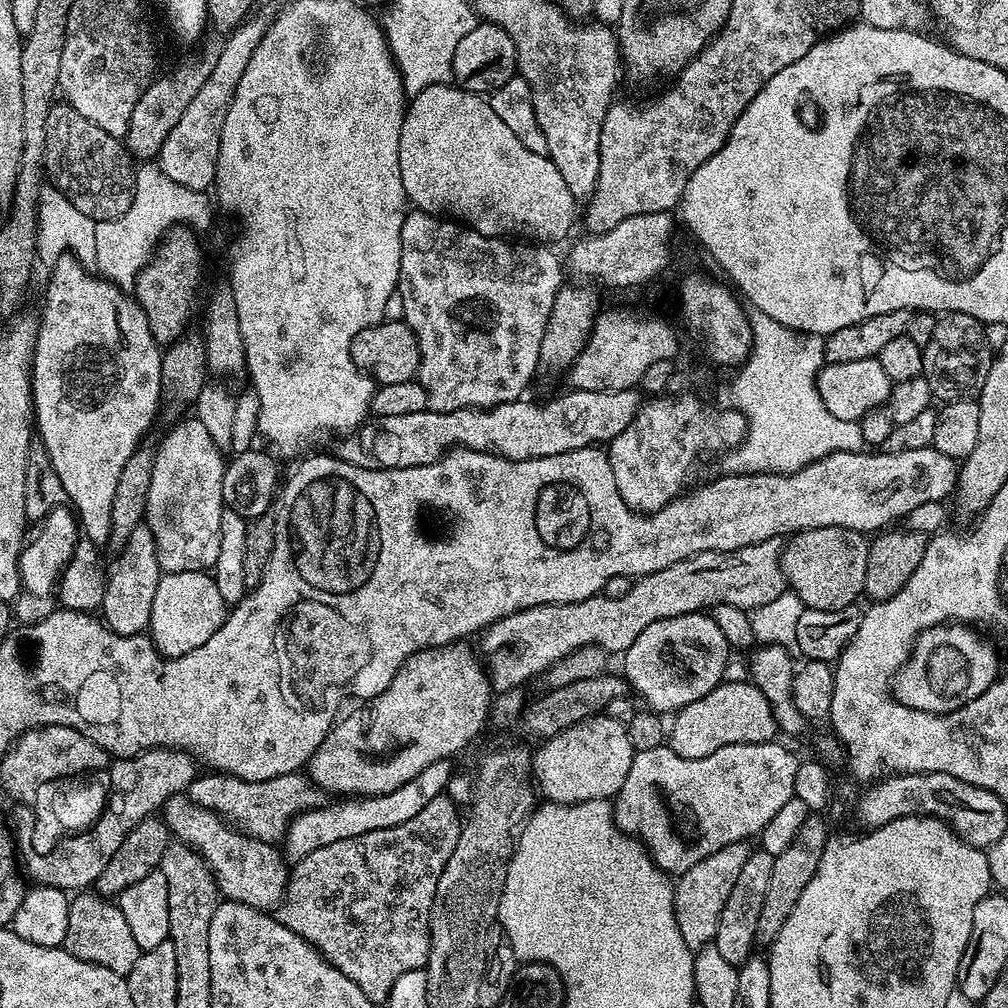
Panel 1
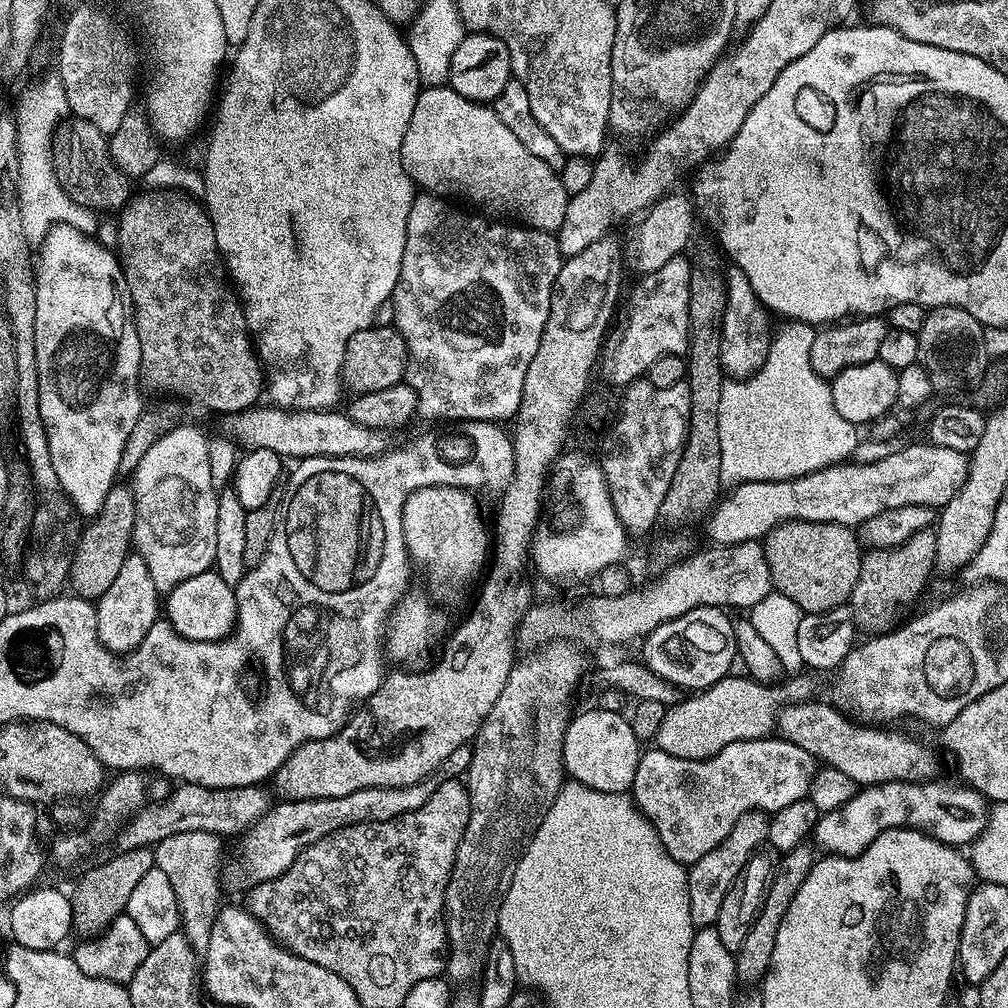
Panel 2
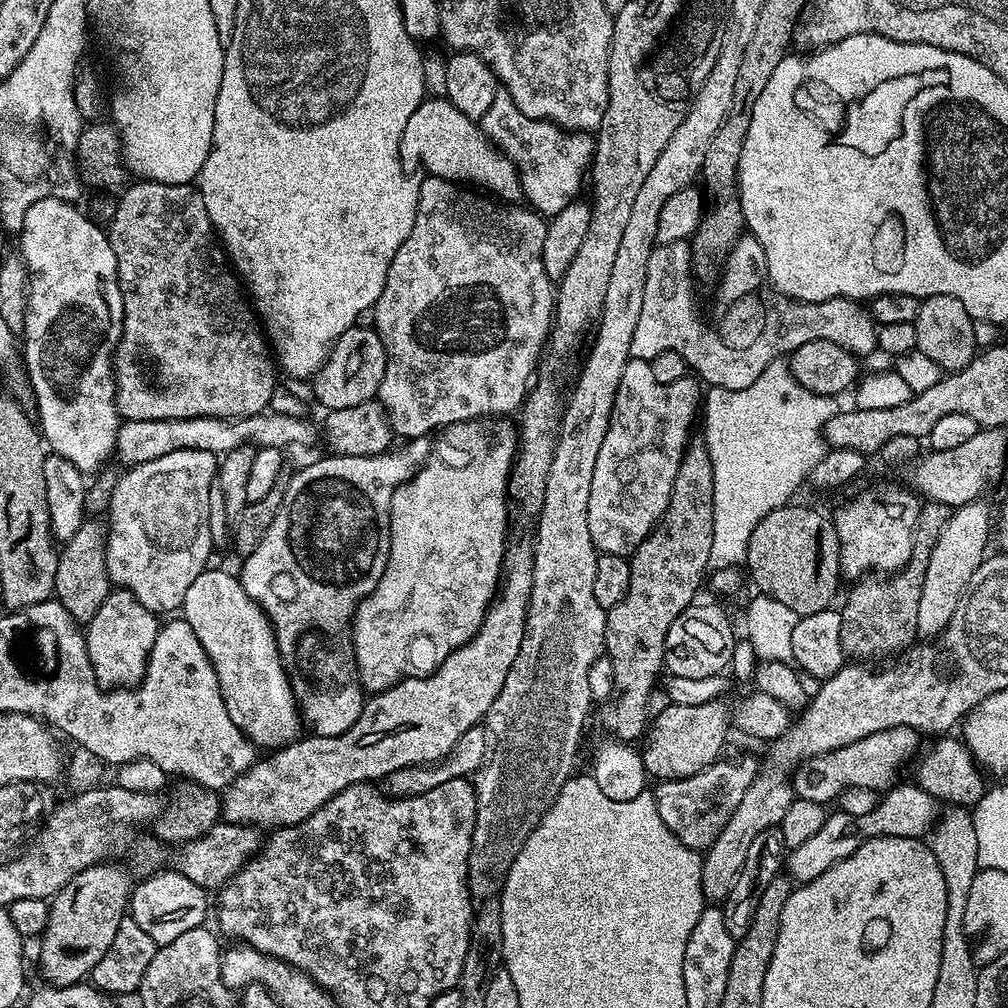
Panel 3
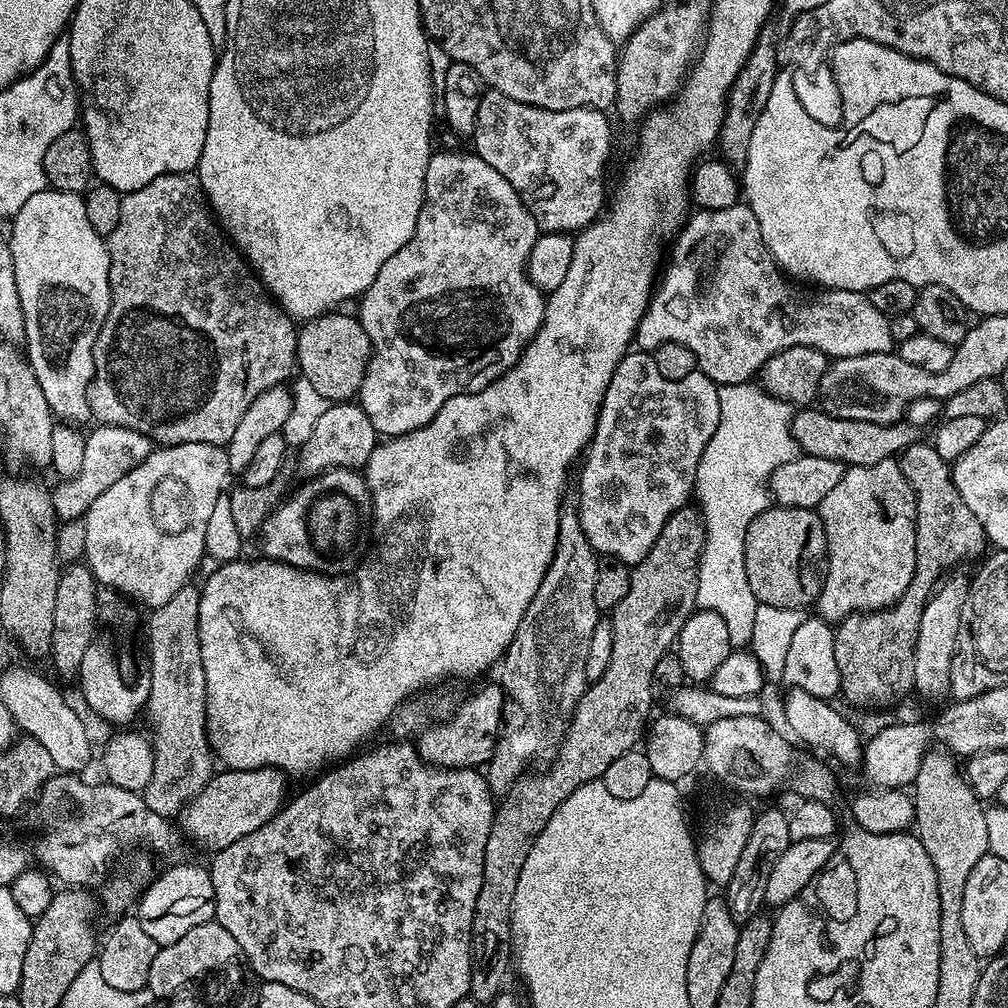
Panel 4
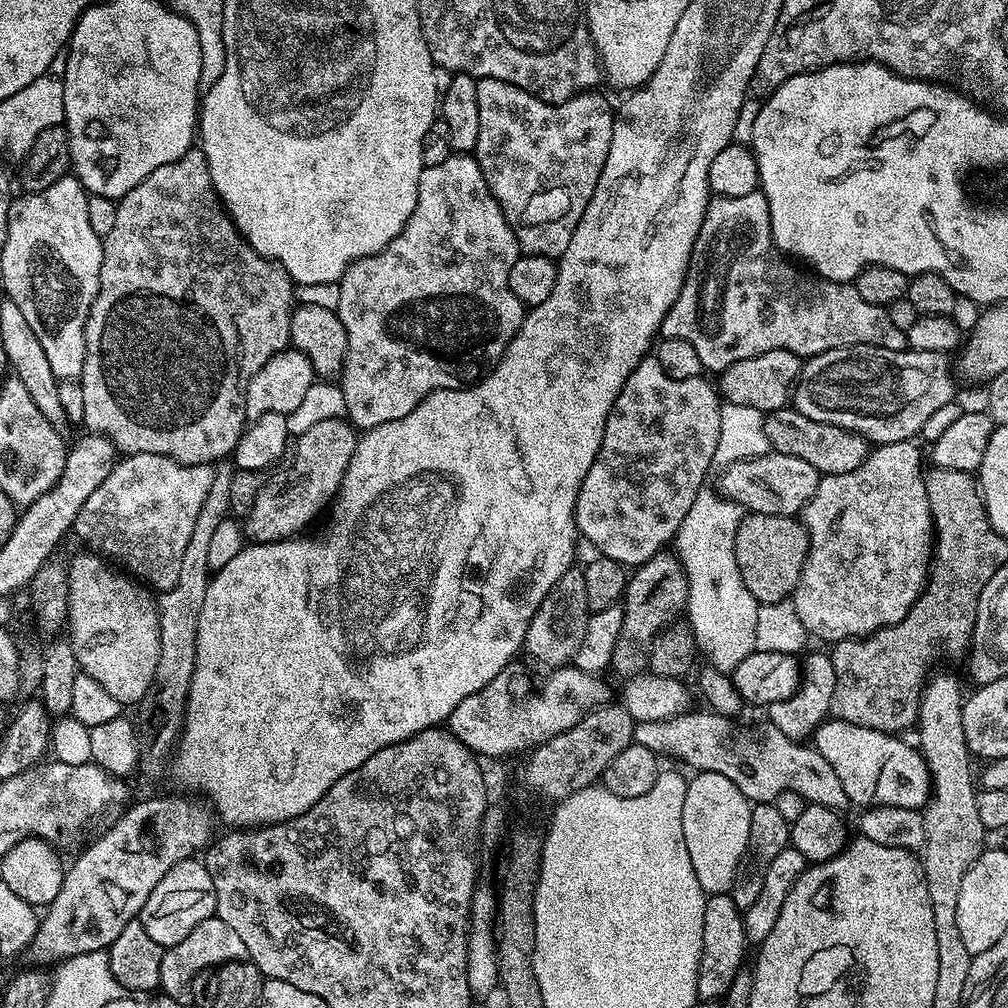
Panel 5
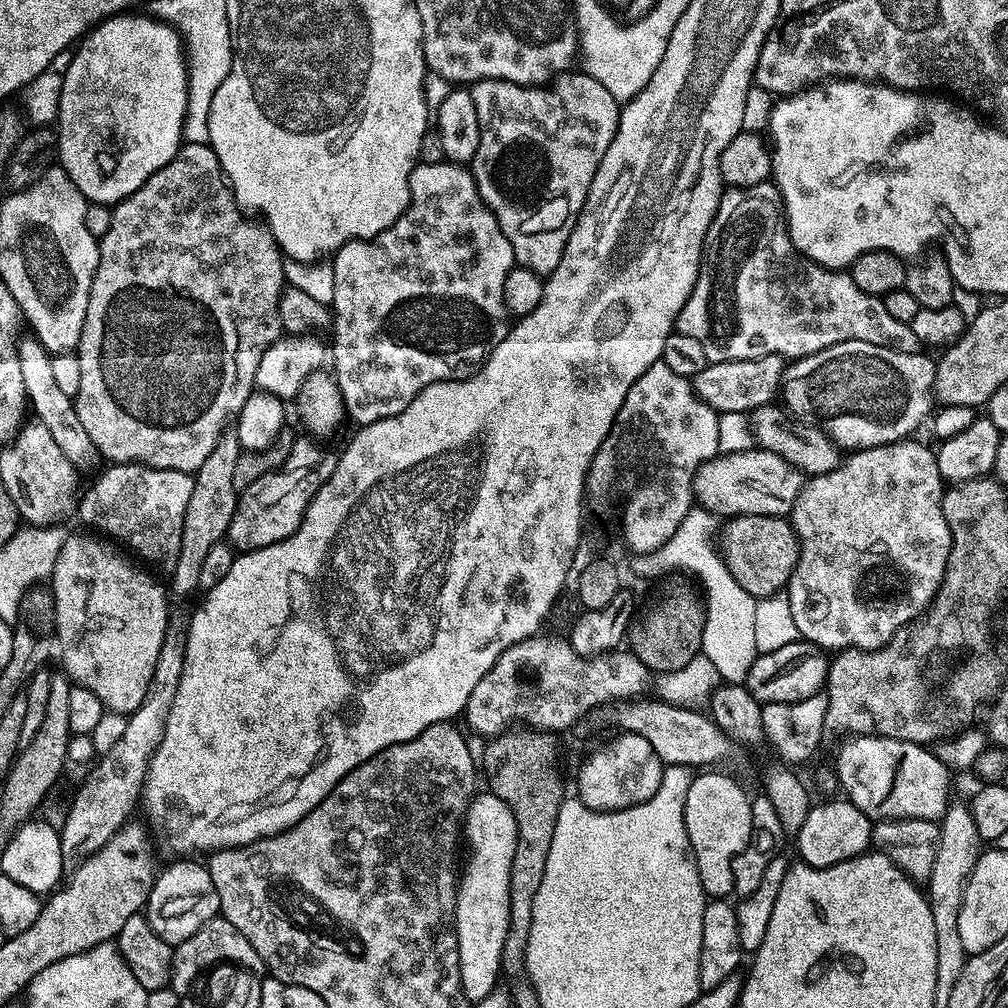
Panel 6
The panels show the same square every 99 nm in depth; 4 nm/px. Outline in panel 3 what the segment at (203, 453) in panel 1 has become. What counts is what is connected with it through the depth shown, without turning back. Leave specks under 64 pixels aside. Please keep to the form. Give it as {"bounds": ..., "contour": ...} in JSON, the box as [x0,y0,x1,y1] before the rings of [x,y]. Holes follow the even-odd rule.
{"bounds":[106,450,218,614],"contour":[[[174,450],[174,454],[162,454],[162,458],[154,458],[152,462],[131,465],[121,475],[118,486],[114,488],[114,494],[110,498],[106,513],[106,570],[108,571],[108,579],[117,589],[134,594],[134,598],[138,598],[138,602],[142,602],[142,606],[146,606],[146,610],[157,614],[163,614],[163,612],[168,612],[164,614],[172,614],[175,613],[172,612],[175,608],[176,611],[183,609],[186,590],[190,590],[194,578],[198,578],[198,574],[202,574],[209,567],[210,561],[208,559],[211,558],[212,551],[214,551],[214,545],[210,538],[209,497],[210,486],[216,479],[217,467],[218,457],[212,452],[206,450]]]}

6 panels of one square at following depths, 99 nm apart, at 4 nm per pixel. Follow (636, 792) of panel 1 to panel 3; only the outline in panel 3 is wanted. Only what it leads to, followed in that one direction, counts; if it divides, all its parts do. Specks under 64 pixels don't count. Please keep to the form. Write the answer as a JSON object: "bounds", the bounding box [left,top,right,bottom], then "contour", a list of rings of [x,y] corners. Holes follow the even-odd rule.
{"bounds":[654,726,921,850],"contour":[[[898,726],[875,732],[858,742],[850,742],[838,750],[830,750],[821,756],[811,756],[809,760],[796,765],[790,777],[793,793],[801,800],[818,802],[825,806],[831,805],[831,800],[833,803],[847,788],[854,786],[874,790],[877,794],[883,793],[897,783],[896,775],[899,774],[900,767],[917,755],[921,747],[920,739],[921,733],[915,728]],[[744,756],[741,760],[726,760],[720,758],[715,764],[700,773],[689,777],[679,777],[676,780],[663,780],[656,784],[654,795],[658,814],[662,814],[662,822],[682,842],[682,846],[697,850],[707,850],[718,838],[718,834],[730,822],[730,814],[742,802],[742,794],[754,782],[758,773],[758,760],[752,756]]]}

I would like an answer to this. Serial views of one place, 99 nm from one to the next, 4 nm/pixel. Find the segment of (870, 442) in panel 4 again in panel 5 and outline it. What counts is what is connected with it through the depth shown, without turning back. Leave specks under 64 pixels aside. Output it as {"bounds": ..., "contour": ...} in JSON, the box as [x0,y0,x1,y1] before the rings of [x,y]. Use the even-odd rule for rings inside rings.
{"bounds":[764,406,870,476],"contour":[[[791,406],[767,413],[764,429],[771,451],[790,454],[794,458],[806,458],[814,470],[825,476],[850,474],[850,470],[858,470],[870,451],[869,441],[856,432],[842,430],[842,426],[830,426],[826,422],[814,422],[814,418],[806,418],[806,414]]]}

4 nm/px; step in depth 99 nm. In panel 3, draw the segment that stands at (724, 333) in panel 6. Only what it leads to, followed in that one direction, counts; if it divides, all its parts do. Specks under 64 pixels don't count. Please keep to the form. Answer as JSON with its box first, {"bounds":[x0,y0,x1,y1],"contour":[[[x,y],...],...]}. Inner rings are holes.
{"bounds":[630,240,877,390],"contour":[[[678,240],[669,244],[657,244],[650,254],[650,266],[646,266],[646,295],[642,297],[642,314],[638,317],[637,328],[634,329],[634,339],[630,341],[630,354],[633,360],[649,361],[663,352],[677,352],[682,354],[689,369],[705,385],[726,390],[746,390],[746,386],[750,386],[750,382],[754,382],[754,378],[758,378],[758,374],[762,374],[762,370],[766,370],[770,362],[787,357],[794,350],[798,350],[802,342],[834,342],[844,350],[850,350],[857,358],[865,358],[864,356],[877,351],[876,321],[861,301],[847,298],[830,298],[826,302],[797,300],[795,304],[780,304],[780,312],[776,312],[776,304],[768,304],[772,312],[764,312],[764,316],[768,316],[768,320],[780,320],[780,332],[764,332],[764,336],[760,336],[760,340],[752,344],[752,348],[748,348],[748,344],[742,344],[740,348],[729,342],[720,344],[718,331],[707,332],[700,325],[700,316],[696,313],[696,296],[692,293],[692,288],[694,289],[694,277],[689,241]]]}

